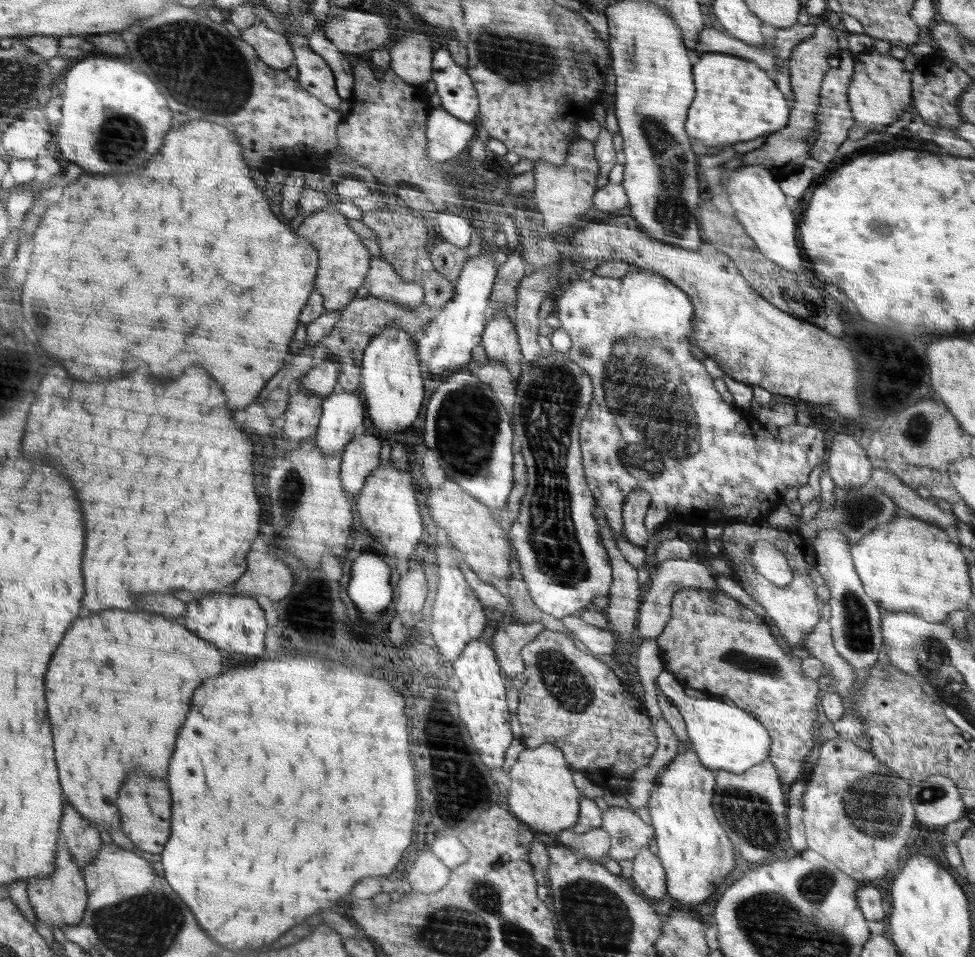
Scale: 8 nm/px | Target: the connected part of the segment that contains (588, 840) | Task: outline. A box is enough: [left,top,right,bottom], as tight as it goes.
[557,827,611,861]

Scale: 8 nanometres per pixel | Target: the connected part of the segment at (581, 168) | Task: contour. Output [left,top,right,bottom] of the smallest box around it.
[533,139,598,240]

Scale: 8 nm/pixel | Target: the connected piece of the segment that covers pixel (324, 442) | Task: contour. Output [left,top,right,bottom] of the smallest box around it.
[316,389,365,456]

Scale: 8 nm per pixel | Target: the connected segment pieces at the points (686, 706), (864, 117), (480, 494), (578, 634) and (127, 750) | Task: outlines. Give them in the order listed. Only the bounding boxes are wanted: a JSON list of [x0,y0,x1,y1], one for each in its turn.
[[656,668,773,774],[848,48,912,130],[424,370,513,509],[561,613,618,656],[46,612,219,830]]

